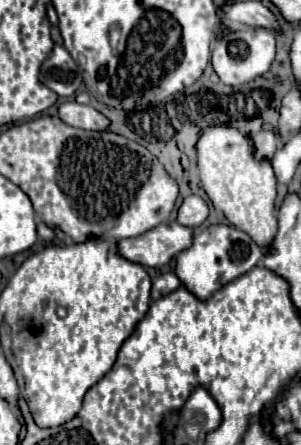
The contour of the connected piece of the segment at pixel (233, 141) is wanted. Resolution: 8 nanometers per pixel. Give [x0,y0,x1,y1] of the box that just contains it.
[195,126,277,246]

